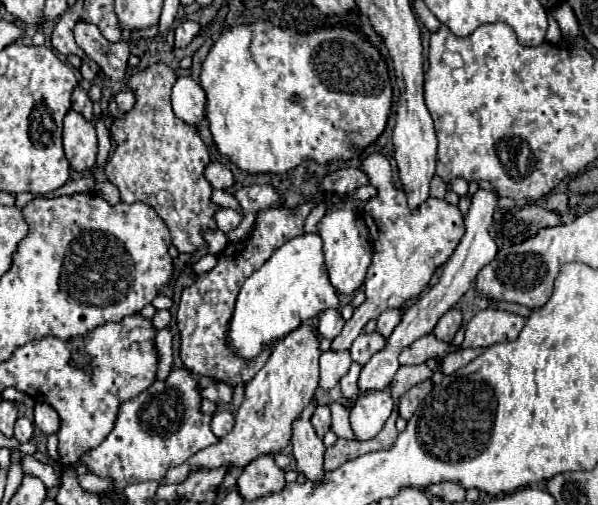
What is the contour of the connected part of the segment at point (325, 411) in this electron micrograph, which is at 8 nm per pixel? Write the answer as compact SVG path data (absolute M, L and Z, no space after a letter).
M318 404L312 416L312 424L320 436L324 436L330 430L330 408L326 404Z

